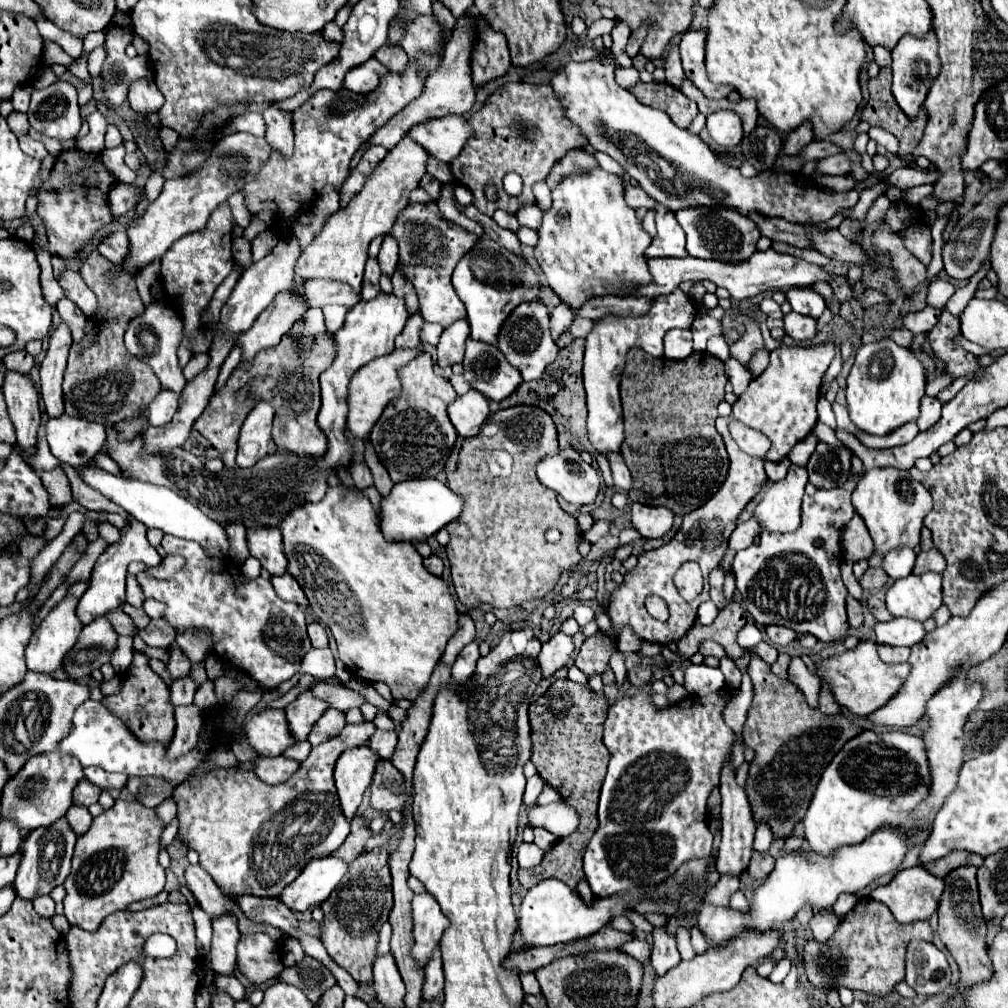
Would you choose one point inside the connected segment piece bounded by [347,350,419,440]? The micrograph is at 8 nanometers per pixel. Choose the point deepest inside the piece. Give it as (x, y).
(372, 387)

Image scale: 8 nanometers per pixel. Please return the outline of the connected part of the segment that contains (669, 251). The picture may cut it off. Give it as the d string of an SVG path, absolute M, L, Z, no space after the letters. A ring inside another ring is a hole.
M657 206L657 216L655 216L655 224L657 224L657 236L653 238L651 246L645 250L647 258L659 258L659 256L667 256L667 258L685 258L687 250L683 244L683 230L679 228L675 214L663 206Z

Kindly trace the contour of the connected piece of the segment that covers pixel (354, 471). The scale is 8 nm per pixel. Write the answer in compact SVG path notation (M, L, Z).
M353 464L353 466L351 466L351 476L353 476L355 486L361 488L361 490L373 486L373 476L371 476L367 464Z

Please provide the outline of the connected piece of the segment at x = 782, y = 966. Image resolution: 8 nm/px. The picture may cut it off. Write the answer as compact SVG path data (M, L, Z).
M782 959L777 963L769 979L775 983L781 983L791 969L791 962L788 959Z

